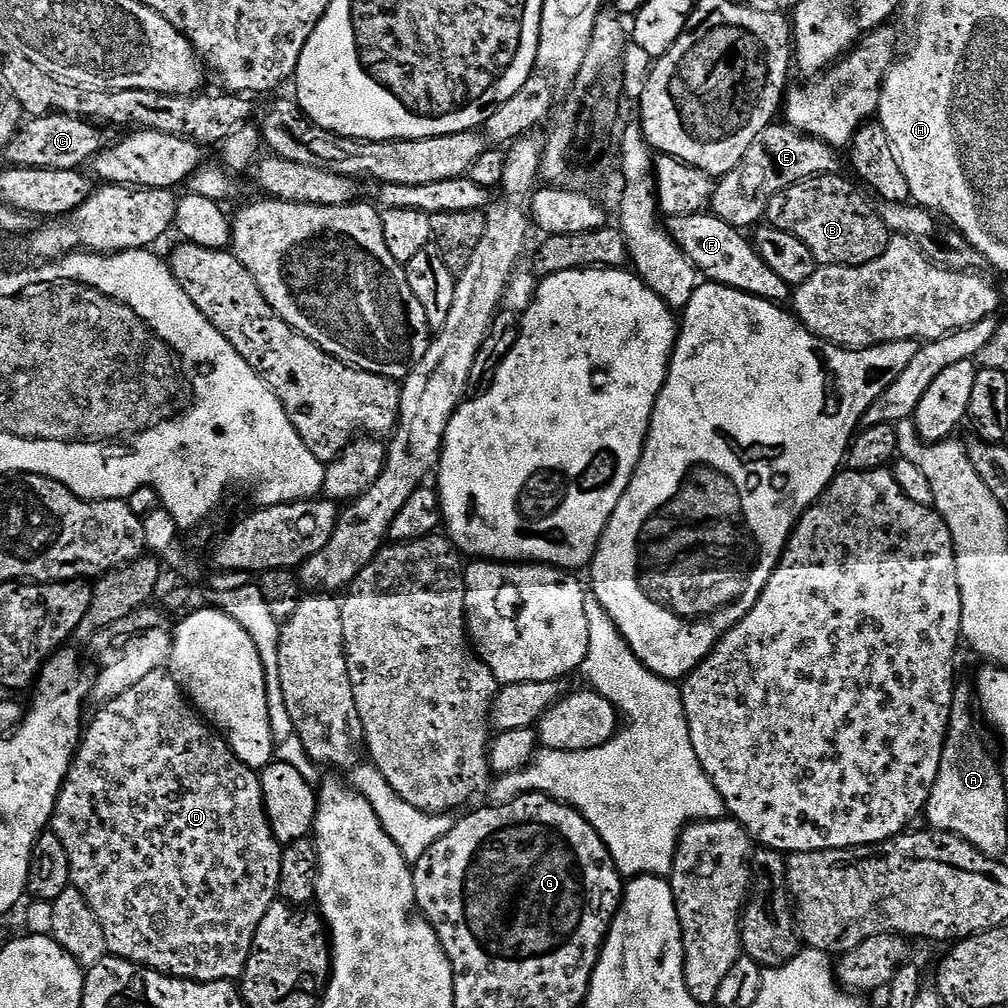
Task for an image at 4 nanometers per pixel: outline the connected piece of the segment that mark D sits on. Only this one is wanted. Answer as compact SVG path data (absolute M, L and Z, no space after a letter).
M164 668L154 670L154 674L146 674L138 686L130 686L126 694L107 701L101 708L104 709L93 720L91 717L83 733L82 743L64 781L50 825L62 846L66 846L66 854L70 858L71 887L80 891L90 910L94 910L106 934L111 955L121 956L144 968L153 968L156 972L179 976L181 980L199 980L202 984L219 980L239 981L252 953L258 926L262 926L262 918L266 918L270 906L277 903L282 870L282 846L274 838L264 809L264 795L257 769L246 766L236 757L227 740L209 727L204 717L192 707L176 677Z

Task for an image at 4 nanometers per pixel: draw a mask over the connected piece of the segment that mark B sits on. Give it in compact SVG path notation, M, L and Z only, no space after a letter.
M840 174L811 176L809 180L803 180L774 194L768 204L767 223L806 242L806 246L810 246L810 254L814 254L816 263L820 266L858 266L874 262L874 258L888 249L890 233L874 204L872 208L873 201L851 179L843 180L842 177Z

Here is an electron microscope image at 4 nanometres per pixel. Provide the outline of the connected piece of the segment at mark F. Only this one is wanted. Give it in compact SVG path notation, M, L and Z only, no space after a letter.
M711 211L669 216L666 231L705 281L771 300L774 304L783 305L789 299L790 285L782 282L782 277L762 262L762 254L758 254L755 243L749 237L747 240L741 229L722 222L722 218L712 215Z

